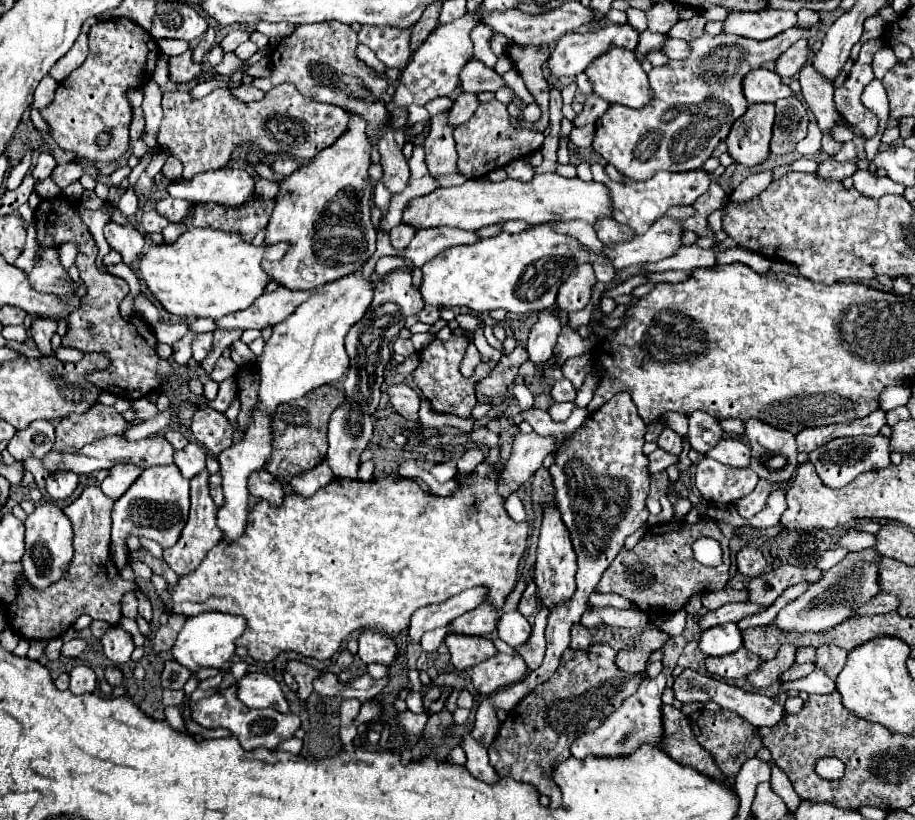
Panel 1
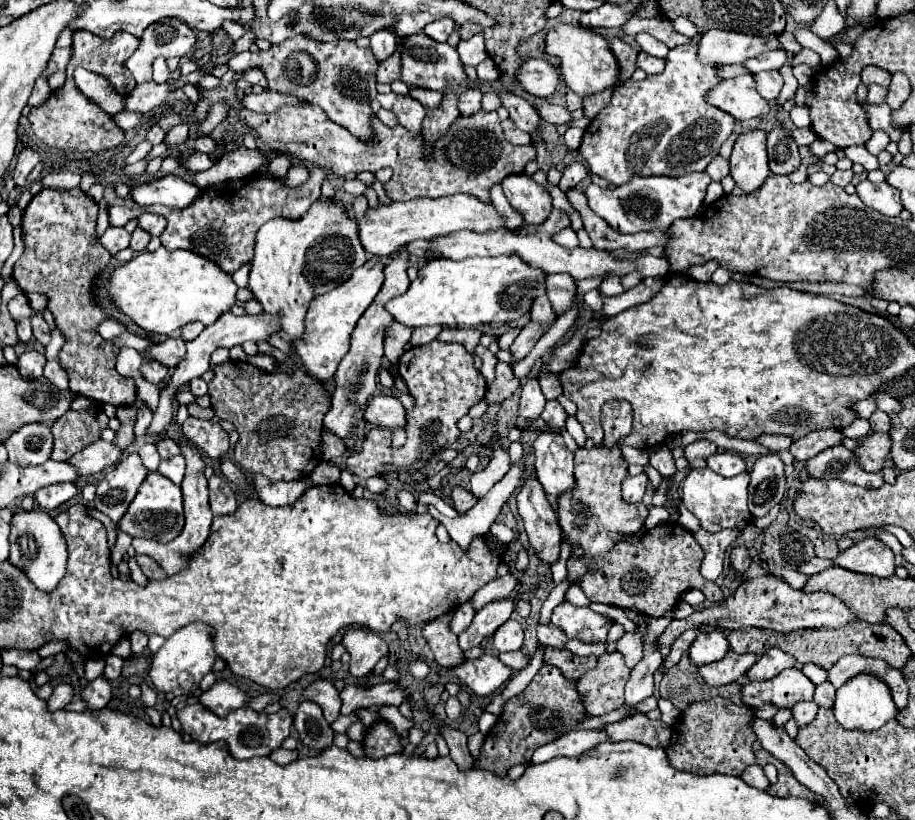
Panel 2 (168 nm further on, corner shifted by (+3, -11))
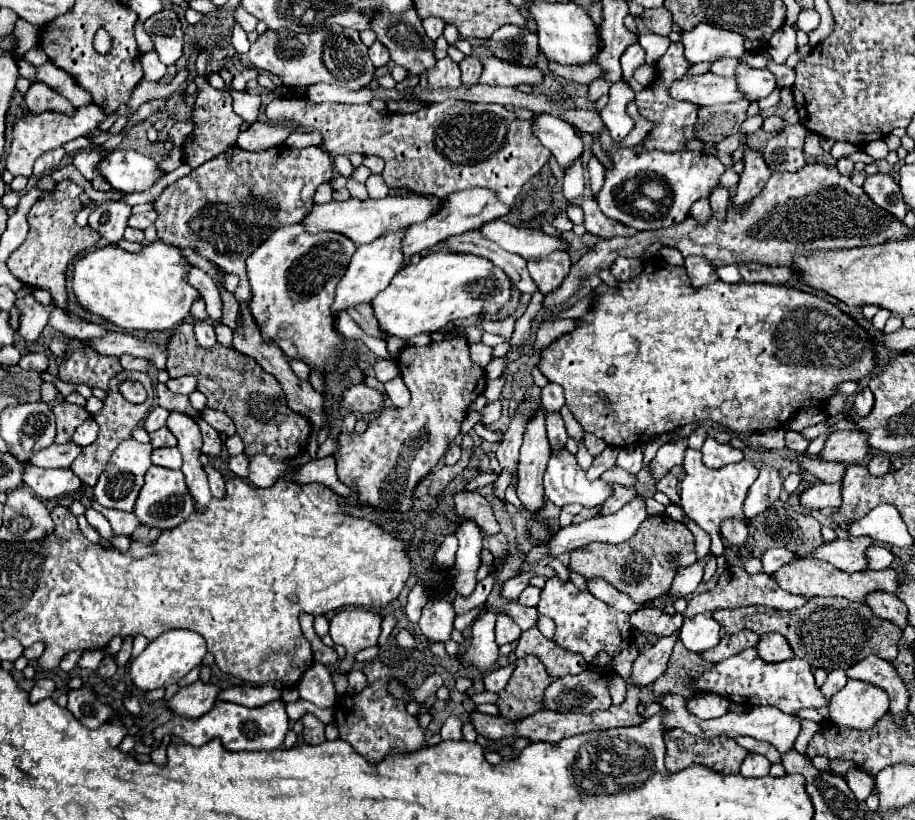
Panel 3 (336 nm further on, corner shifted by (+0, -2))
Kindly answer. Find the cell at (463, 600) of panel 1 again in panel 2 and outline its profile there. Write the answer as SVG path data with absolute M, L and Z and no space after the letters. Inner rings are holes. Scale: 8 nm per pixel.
M509 573L509 575L505 575L505 577L497 577L497 579L493 579L491 583L487 583L485 587L481 587L481 589L473 595L473 599L471 599L475 611L479 611L483 605L487 605L487 603L491 603L491 601L509 597L517 583L519 583L519 577Z

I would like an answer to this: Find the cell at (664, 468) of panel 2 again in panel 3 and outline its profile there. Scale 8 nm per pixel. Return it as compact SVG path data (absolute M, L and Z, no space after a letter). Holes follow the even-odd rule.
M668 442L664 446L660 446L660 450L656 452L654 460L652 460L652 478L658 480L664 474L668 474L670 468L684 464L684 452L686 452L688 444L686 442Z

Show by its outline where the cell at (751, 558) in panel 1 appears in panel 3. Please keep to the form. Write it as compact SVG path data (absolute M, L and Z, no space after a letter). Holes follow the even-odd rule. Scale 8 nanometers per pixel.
M726 520L722 522L722 538L728 544L744 546L748 540L748 526L742 520Z

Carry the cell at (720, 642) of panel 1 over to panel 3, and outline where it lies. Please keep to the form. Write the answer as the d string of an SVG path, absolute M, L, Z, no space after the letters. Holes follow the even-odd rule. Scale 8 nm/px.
M700 614L700 616L694 616L694 618L684 618L684 626L680 628L680 640L682 644L690 650L690 652L706 652L714 646L718 646L720 642L720 624L710 616L710 614Z

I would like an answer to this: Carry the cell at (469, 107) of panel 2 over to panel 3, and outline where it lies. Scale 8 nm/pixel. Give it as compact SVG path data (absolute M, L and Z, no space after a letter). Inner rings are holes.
M466 56L460 62L460 70L462 70L462 84L466 88L472 88L478 84L478 78L482 74L482 64L474 56Z

